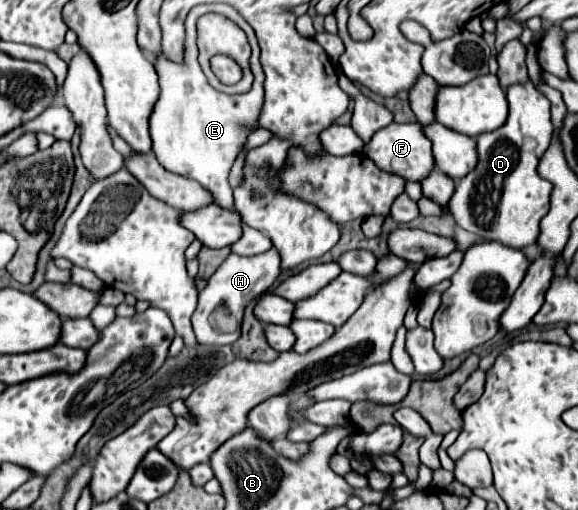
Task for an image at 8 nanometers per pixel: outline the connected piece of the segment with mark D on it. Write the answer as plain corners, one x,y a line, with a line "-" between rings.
532,80
512,84
506,90
510,114
508,122
477,138
478,166
464,178
456,180
456,192
448,208
460,228
486,240
498,240
504,246
522,250
536,244
540,236
540,220
548,214
548,198
552,184
538,176
536,166
550,144
552,122
550,102
540,94

